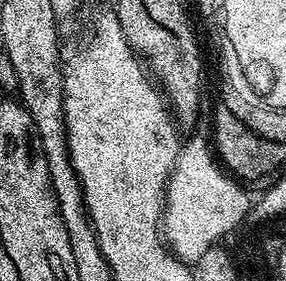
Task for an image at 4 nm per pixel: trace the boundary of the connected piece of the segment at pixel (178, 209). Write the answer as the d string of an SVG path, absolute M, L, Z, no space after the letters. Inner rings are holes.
M192 143L176 158L164 201L162 234L176 258L195 265L211 247L221 242L223 235L231 236L250 215L250 199L241 184L221 164L207 143Z

